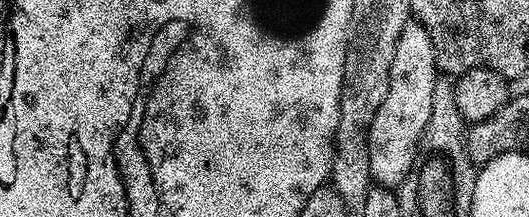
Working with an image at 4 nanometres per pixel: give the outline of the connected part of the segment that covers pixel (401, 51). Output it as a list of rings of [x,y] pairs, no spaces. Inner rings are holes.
[[[405,24],[399,42],[395,42],[387,98],[383,98],[383,106],[379,106],[369,131],[369,174],[374,185],[397,190],[411,174],[427,118],[431,118],[431,93],[438,78],[431,34],[427,34],[422,24]]]

